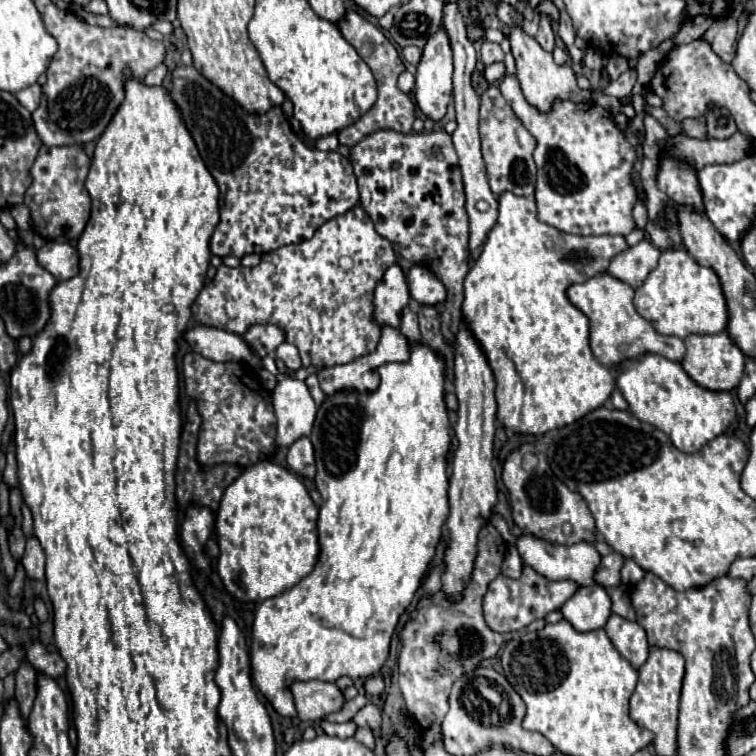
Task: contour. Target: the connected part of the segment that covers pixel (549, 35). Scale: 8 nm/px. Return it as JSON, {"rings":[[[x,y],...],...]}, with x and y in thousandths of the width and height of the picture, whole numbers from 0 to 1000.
{"rings":[[[724,20],[716,22],[716,28],[713,28],[713,44],[708,46],[708,52],[713,54],[713,60],[721,67],[731,70],[731,65],[734,65],[734,46],[731,46],[731,38],[729,38],[729,25]]]}

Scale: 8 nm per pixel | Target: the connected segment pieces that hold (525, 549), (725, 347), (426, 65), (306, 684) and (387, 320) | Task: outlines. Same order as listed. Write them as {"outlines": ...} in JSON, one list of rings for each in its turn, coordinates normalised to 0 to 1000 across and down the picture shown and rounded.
{"outlines":[[[[692,708],[684,716],[684,729],[694,747],[705,750],[713,761],[729,766],[729,769],[758,769],[763,774],[784,774],[787,753],[795,745],[795,734],[790,731],[787,721],[782,718],[761,718],[761,721],[731,721],[721,713],[710,713],[705,708]]],[[[962,440],[911,443],[906,448],[906,459],[909,459],[909,470],[901,478],[901,483],[922,509],[927,509],[930,515],[938,515],[938,517],[967,517],[978,509],[978,501],[985,491],[985,470],[967,451],[967,446]]],[[[586,38],[565,52],[549,102],[549,131],[554,144],[573,160],[586,157],[599,123],[599,73],[594,49]]],[[[390,901],[382,909],[390,935],[393,935],[393,948],[401,956],[422,954],[430,946],[448,940],[451,933],[456,930],[451,911],[443,903],[427,903],[427,901]]],[[[517,351],[496,380],[496,422],[501,430],[530,430],[530,411],[541,398],[541,380],[530,351]]]]}

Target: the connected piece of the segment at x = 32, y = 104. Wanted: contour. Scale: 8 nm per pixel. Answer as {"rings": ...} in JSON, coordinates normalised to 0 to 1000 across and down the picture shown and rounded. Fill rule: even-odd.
{"rings":[[[46,110],[46,112],[25,120],[25,123],[22,123],[22,131],[25,131],[25,136],[28,136],[33,144],[46,147],[49,139],[52,139],[52,131],[54,131],[54,115]]]}

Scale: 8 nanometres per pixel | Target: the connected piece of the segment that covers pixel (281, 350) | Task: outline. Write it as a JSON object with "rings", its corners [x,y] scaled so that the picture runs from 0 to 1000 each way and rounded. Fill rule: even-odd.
{"rings":[[[372,454],[372,456],[366,459],[364,470],[366,470],[366,475],[372,475],[372,478],[377,480],[380,488],[385,488],[385,491],[398,488],[398,472],[396,472],[396,464],[393,464],[390,456],[385,456],[385,454]]]}

